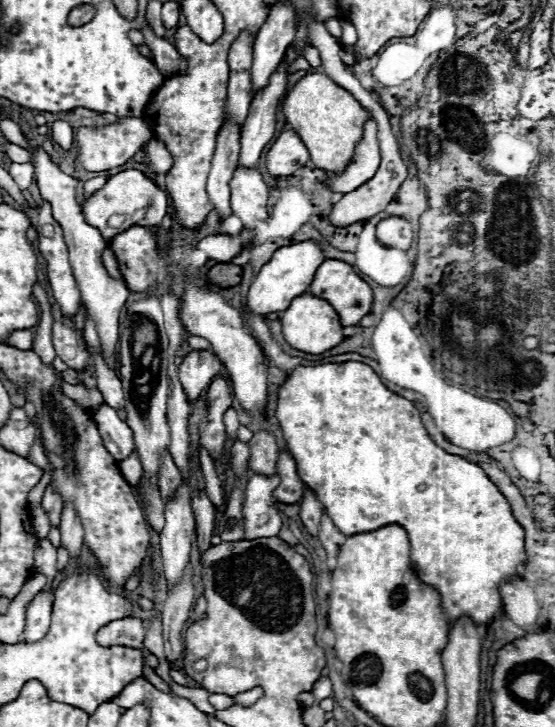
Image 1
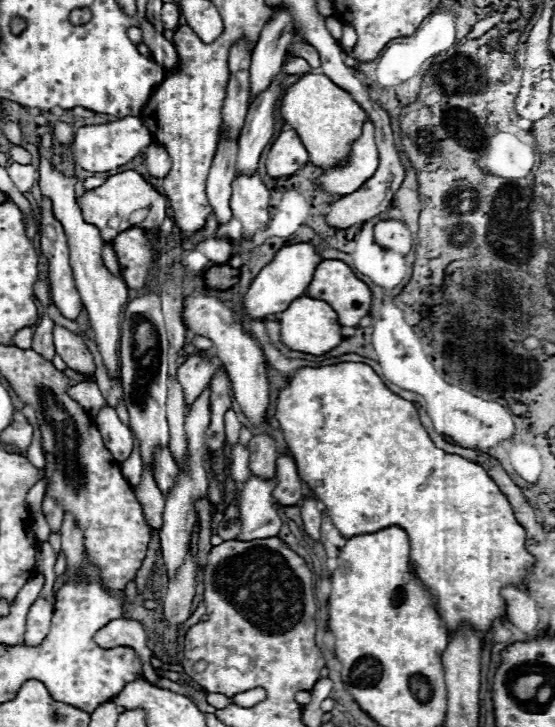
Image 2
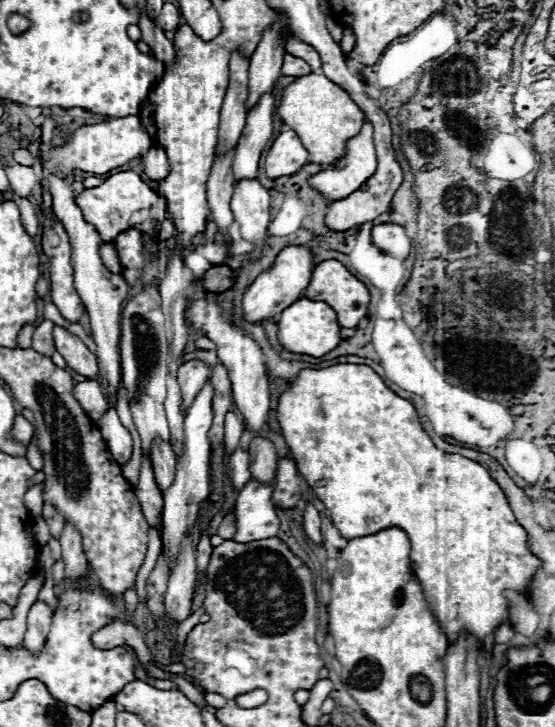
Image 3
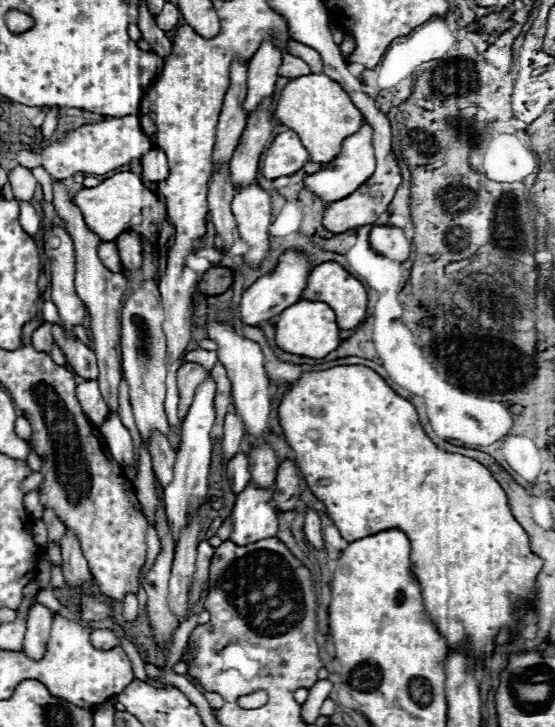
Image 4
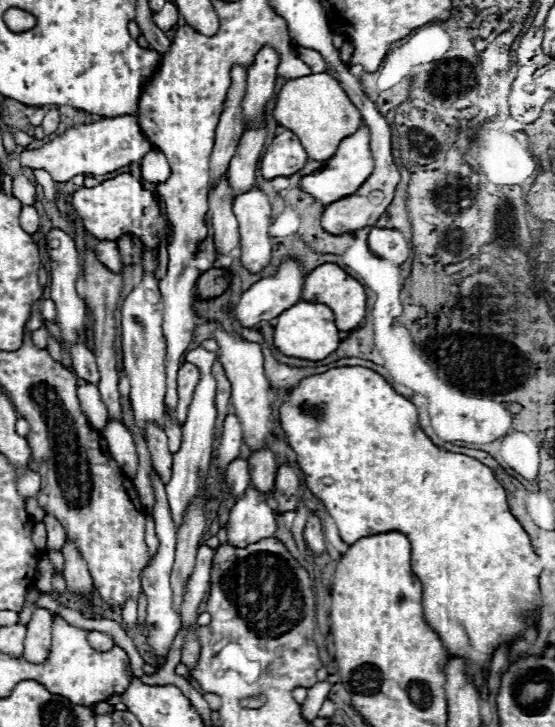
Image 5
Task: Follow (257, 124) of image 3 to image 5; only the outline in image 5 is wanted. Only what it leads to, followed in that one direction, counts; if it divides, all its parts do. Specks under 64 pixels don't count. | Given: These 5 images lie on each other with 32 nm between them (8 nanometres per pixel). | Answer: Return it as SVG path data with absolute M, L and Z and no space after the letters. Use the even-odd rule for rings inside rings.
M264 124L260 130L246 130L240 138L236 154L228 168L228 182L230 182L234 198L236 194L242 194L244 190L250 190L254 186L256 166L258 166L260 152L264 148L266 132L268 128Z

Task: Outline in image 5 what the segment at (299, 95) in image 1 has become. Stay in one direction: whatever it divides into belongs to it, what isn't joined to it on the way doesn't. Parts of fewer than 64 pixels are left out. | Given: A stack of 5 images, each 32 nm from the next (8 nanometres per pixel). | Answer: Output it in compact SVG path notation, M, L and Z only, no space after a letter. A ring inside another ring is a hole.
M328 72L288 80L278 94L272 116L280 126L292 130L300 138L300 144L312 160L320 162L332 158L338 150L338 144L344 138L352 136L360 124L360 112L350 102L346 92L340 88L340 82L332 78Z

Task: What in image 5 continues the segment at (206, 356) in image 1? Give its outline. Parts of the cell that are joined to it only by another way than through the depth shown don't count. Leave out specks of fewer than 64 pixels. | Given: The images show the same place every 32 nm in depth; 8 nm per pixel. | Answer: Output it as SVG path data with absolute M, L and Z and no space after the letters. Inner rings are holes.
M182 364L178 370L178 404L176 404L176 422L186 422L186 412L192 402L194 388L200 380L200 372L194 364Z

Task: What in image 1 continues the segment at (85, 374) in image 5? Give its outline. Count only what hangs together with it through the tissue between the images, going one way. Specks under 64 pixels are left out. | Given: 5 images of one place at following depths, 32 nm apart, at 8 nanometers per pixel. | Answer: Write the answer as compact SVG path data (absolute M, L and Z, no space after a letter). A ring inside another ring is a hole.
M54 304L54 326L52 326L52 342L56 354L74 370L86 370L90 366L90 354L86 350L86 342L78 330L64 326L58 318L64 318L60 308Z

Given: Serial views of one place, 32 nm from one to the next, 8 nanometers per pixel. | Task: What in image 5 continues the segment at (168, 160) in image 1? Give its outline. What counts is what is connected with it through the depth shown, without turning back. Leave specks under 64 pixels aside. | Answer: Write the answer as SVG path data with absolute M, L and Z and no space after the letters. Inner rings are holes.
M152 150L142 158L142 178L152 184L160 184L170 178L170 166L164 154L160 154L158 150Z

